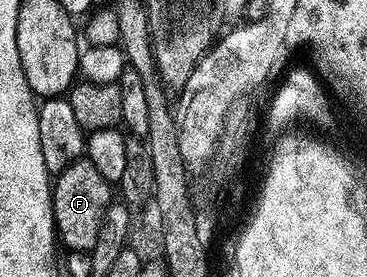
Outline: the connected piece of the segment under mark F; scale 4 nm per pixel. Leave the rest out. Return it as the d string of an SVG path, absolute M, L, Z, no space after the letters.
M85 158L74 160L63 172L54 177L51 190L51 209L55 215L55 231L64 249L73 252L90 252L97 239L97 230L106 208L113 202L112 181L101 178L97 166Z

